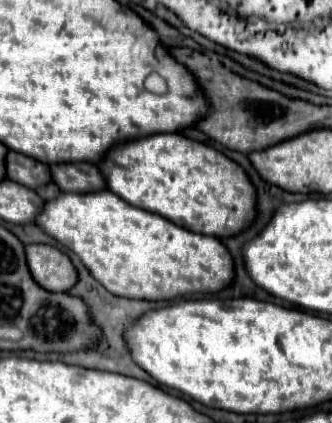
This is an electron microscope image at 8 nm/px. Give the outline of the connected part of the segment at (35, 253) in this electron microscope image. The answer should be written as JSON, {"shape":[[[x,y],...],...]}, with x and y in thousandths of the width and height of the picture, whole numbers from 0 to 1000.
{"shape":[[[148,577],[75,582],[81,629],[99,662],[142,690],[190,690],[232,667],[232,643],[202,600]]]}

